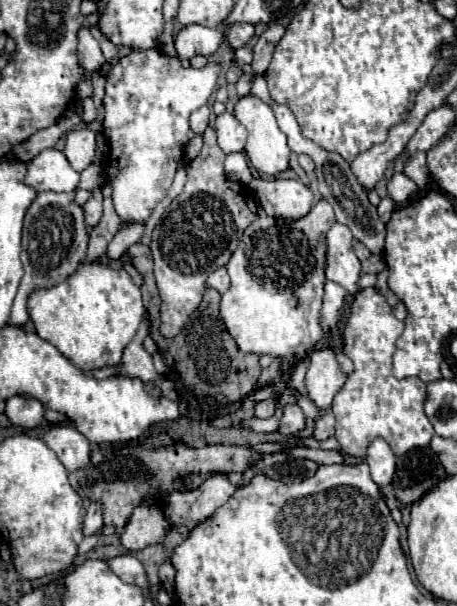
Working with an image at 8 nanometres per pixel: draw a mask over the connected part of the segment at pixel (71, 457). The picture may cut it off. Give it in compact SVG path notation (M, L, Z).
M55 426L43 436L43 442L59 456L69 472L89 464L91 442L75 426Z

